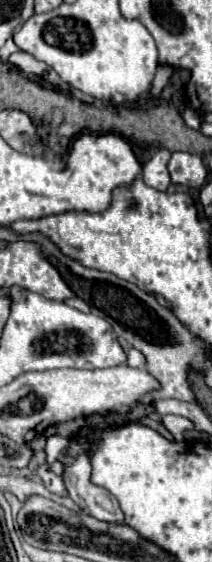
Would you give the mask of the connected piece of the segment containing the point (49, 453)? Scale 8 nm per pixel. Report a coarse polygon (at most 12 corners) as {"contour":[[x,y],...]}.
{"contour":[[50,437],[46,459],[54,463],[66,447],[64,437]]}

